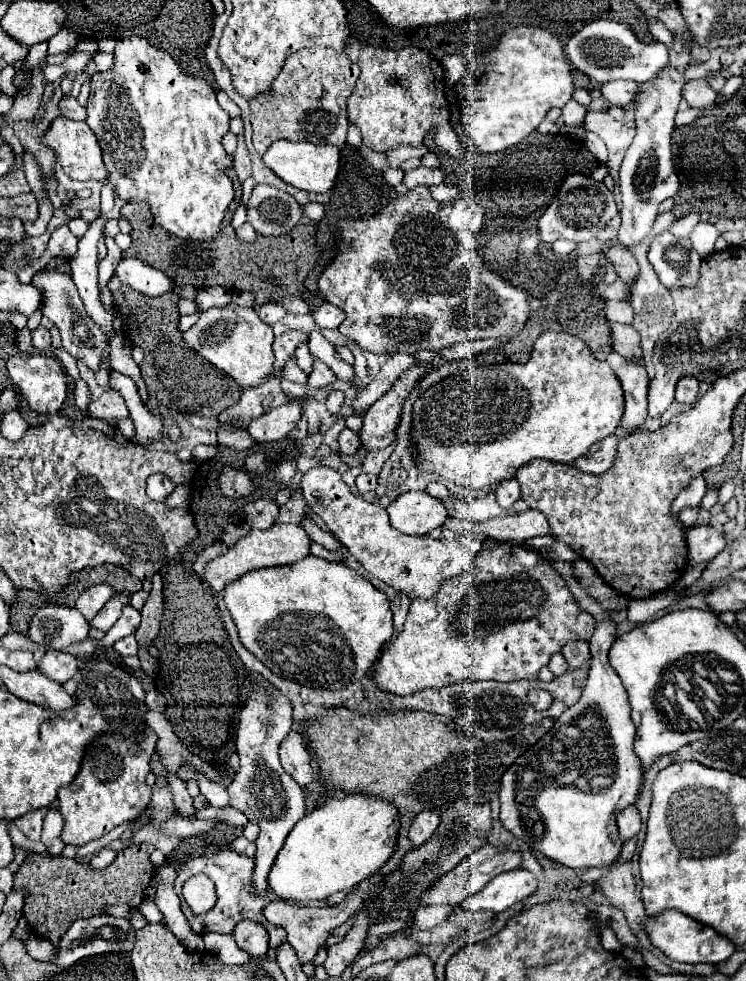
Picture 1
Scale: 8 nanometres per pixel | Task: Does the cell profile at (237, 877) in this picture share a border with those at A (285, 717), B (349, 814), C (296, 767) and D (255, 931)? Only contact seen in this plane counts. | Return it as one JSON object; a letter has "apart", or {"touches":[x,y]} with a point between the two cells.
{"A":{"touches":[251,880]},"B":{"touches":[273,893]},"C":"apart","D":{"touches":[253,921]}}

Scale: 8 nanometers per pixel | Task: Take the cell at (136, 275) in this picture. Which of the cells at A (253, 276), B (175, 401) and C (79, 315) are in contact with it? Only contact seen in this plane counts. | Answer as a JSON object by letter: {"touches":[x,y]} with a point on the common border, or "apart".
{"A":{"touches":[152,266]},"B":{"touches":[138,291]},"C":"apart"}

